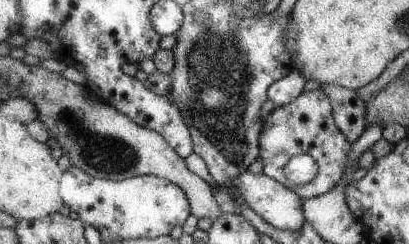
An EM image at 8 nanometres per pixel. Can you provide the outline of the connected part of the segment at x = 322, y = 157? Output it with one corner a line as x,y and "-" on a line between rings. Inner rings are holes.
313,90
311,92
303,92
293,102
275,109
264,119
262,123
261,138
259,138
259,158
263,162
263,173
272,180
283,184
289,190
293,190
299,198
312,198
322,196
332,190
344,175
345,160
347,154
351,150
351,143
339,131
333,119
333,106
331,100
327,98
327,94
323,90
-
299,154
309,154
319,170
317,176
308,184
293,184
287,176
283,168
285,164

